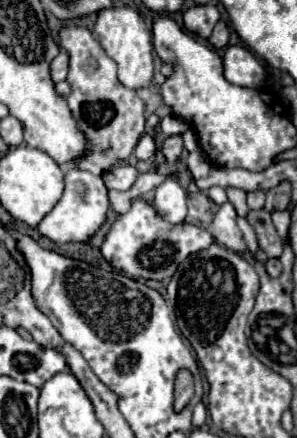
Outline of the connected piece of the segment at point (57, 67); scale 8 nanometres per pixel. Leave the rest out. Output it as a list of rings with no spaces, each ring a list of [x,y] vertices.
[[[64,49],[60,51],[60,55],[52,61],[50,65],[50,73],[52,73],[52,79],[58,83],[58,81],[64,81],[68,77],[68,53],[64,53]]]

